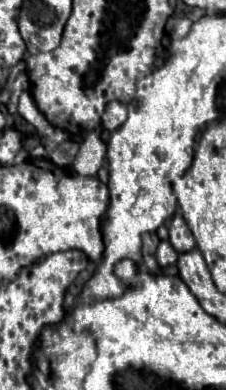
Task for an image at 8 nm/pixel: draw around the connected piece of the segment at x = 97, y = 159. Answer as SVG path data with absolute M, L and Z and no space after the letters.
M91 130L85 136L85 140L81 142L77 156L73 158L73 168L83 176L97 176L97 172L103 164L107 144L99 136L101 136L99 130Z

